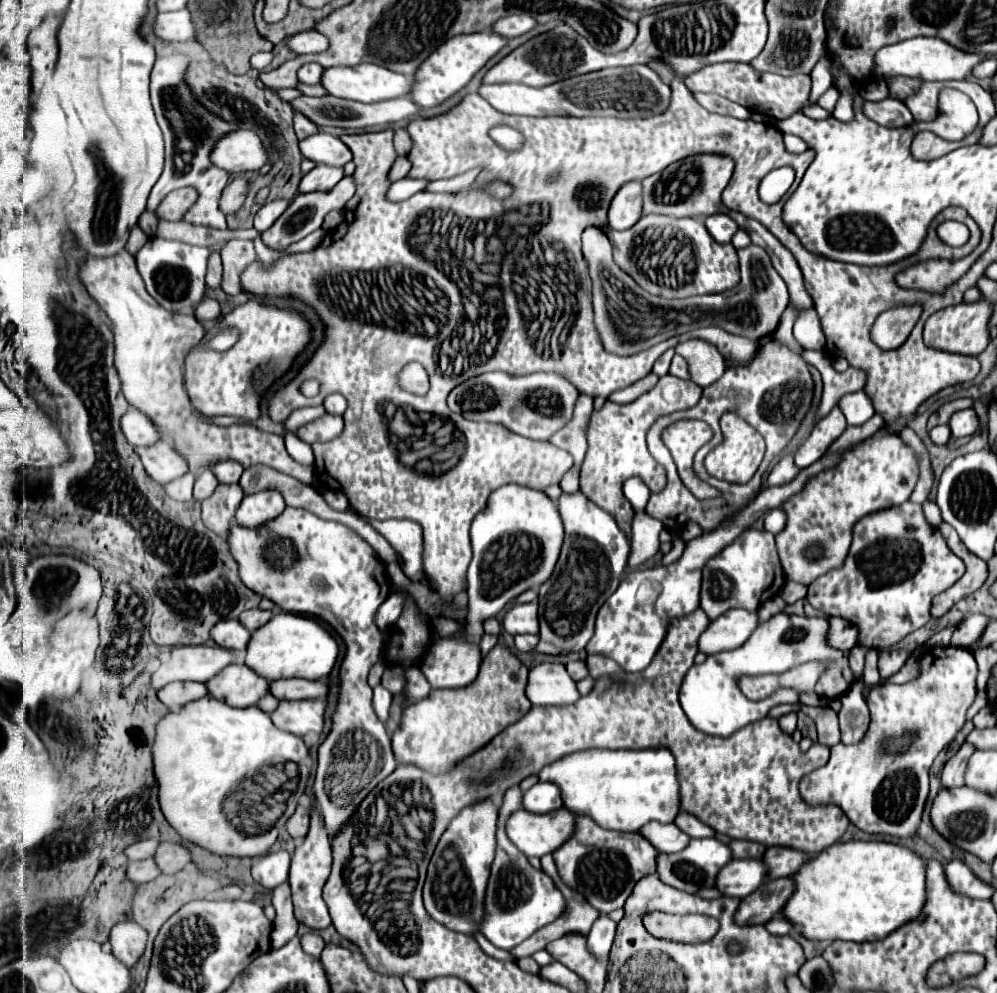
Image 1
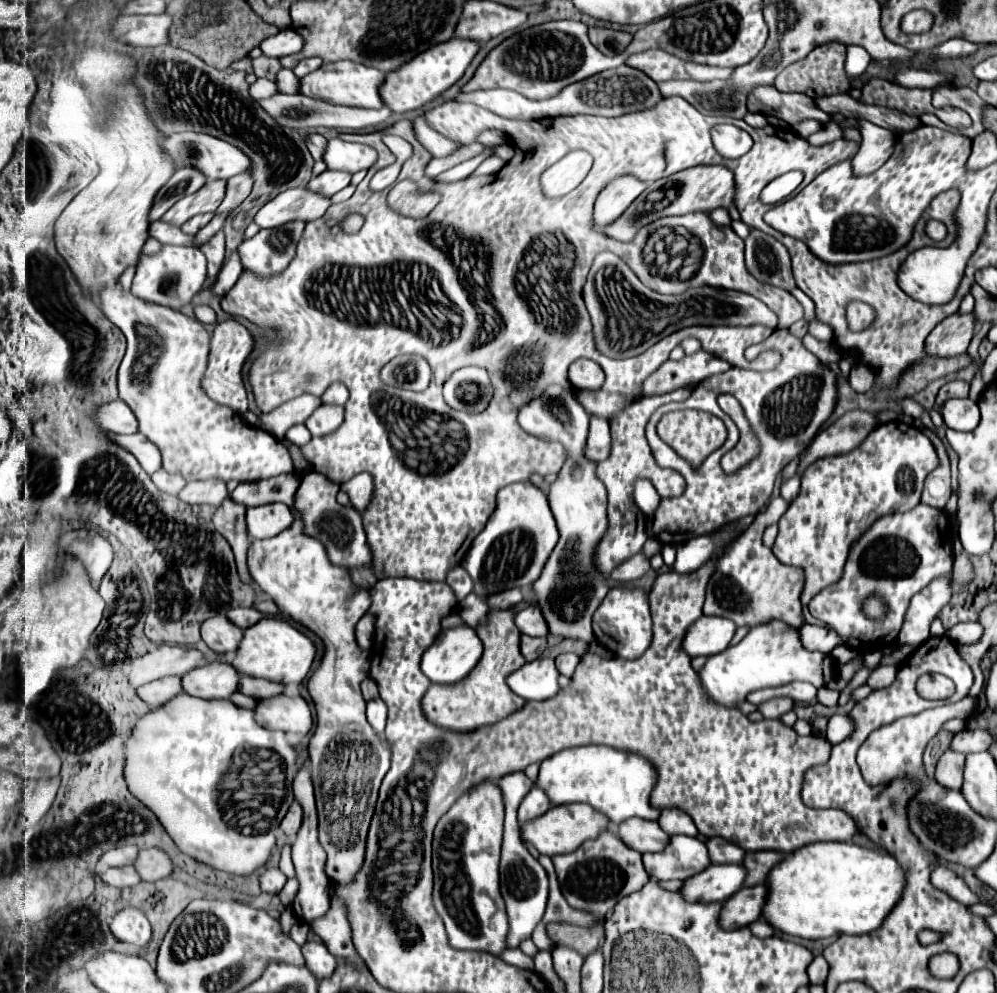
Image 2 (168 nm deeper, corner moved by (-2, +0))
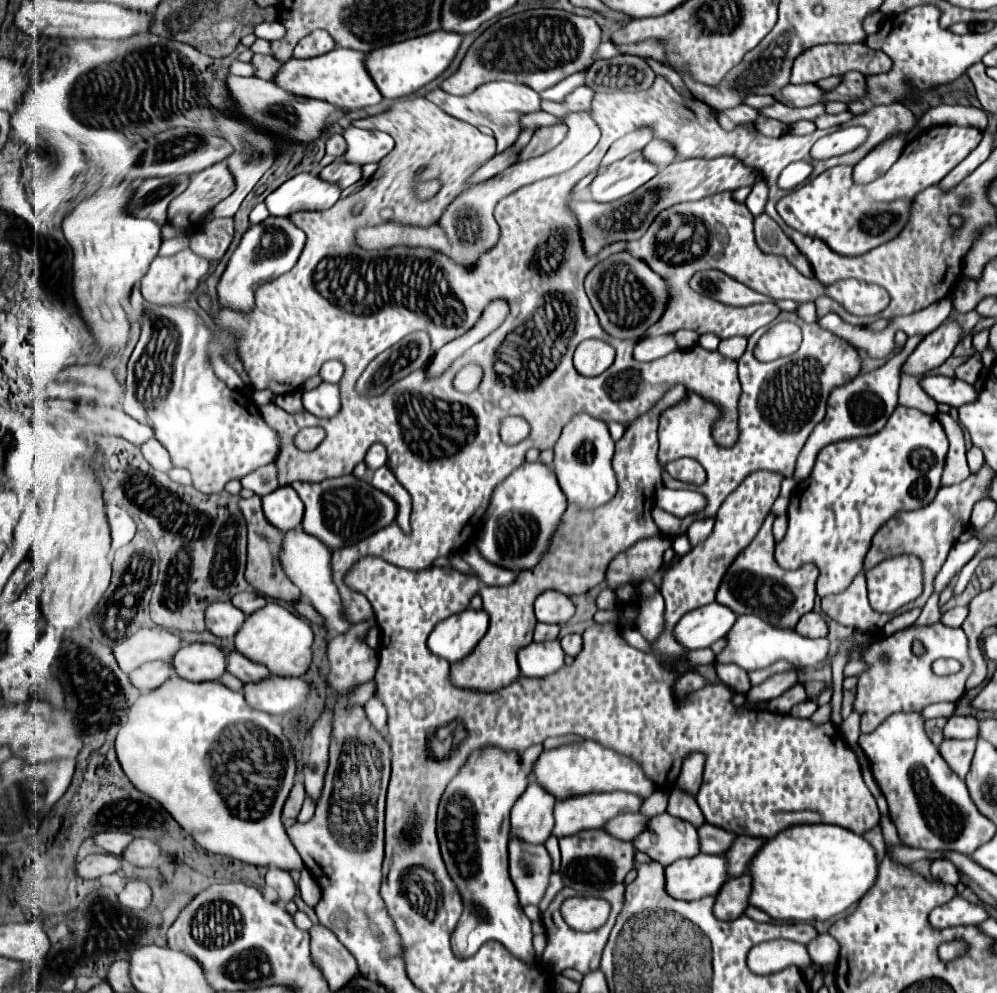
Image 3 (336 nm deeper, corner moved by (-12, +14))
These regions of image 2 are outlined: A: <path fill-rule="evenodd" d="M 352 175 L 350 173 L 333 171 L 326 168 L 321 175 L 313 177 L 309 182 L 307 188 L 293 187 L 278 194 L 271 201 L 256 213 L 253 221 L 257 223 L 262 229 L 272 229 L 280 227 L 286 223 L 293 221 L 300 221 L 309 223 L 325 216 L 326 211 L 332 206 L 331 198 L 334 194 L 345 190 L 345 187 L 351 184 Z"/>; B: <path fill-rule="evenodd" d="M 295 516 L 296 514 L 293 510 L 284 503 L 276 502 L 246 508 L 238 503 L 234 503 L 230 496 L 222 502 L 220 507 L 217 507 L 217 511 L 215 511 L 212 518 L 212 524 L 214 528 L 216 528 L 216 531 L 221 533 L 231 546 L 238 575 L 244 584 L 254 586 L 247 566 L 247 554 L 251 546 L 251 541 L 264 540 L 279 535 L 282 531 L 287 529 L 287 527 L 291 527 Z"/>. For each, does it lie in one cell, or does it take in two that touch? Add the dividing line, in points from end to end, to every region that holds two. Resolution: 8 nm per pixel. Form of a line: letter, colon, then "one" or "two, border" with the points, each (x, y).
A: two, border (307, 188), (319, 193), (330, 198)
B: two, border (247, 508), (245, 510), (246, 532), (251, 540)

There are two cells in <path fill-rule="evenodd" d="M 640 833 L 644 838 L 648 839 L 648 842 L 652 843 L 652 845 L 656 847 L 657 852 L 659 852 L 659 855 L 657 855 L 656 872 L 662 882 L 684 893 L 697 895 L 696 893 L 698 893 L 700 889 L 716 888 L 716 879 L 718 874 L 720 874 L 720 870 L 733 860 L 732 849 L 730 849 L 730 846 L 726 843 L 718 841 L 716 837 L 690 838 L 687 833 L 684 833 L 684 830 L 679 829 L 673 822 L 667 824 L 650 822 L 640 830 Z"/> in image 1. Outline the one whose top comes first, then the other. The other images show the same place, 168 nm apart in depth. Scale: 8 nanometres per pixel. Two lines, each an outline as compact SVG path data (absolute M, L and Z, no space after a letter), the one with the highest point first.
M650 822L640 830L640 833L659 853L678 853L688 847L691 841L690 836L673 822L667 824Z
M716 837L691 838L688 847L674 853L659 853L657 855L656 872L662 882L684 893L697 895L700 889L714 889L720 870L733 860L732 849L726 843L718 841Z

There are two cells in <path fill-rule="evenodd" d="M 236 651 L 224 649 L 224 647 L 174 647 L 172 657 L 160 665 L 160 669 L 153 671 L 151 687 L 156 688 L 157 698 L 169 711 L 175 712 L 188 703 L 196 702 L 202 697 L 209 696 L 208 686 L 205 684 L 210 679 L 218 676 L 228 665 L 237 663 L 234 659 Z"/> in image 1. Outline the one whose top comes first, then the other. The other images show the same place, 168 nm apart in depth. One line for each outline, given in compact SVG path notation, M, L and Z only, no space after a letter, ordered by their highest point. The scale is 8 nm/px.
M174 647L172 657L153 671L151 687L159 690L175 682L206 684L218 676L228 665L237 663L236 651L224 647Z
M175 682L157 690L157 698L169 711L175 712L188 703L196 702L209 696L208 686L199 682Z

